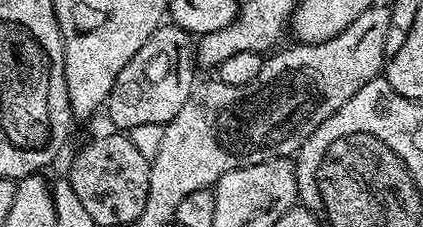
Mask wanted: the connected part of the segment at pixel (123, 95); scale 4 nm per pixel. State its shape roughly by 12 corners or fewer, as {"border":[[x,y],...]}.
{"border":[[165,22],[110,89],[113,128],[169,123],[197,82],[193,40]]}

